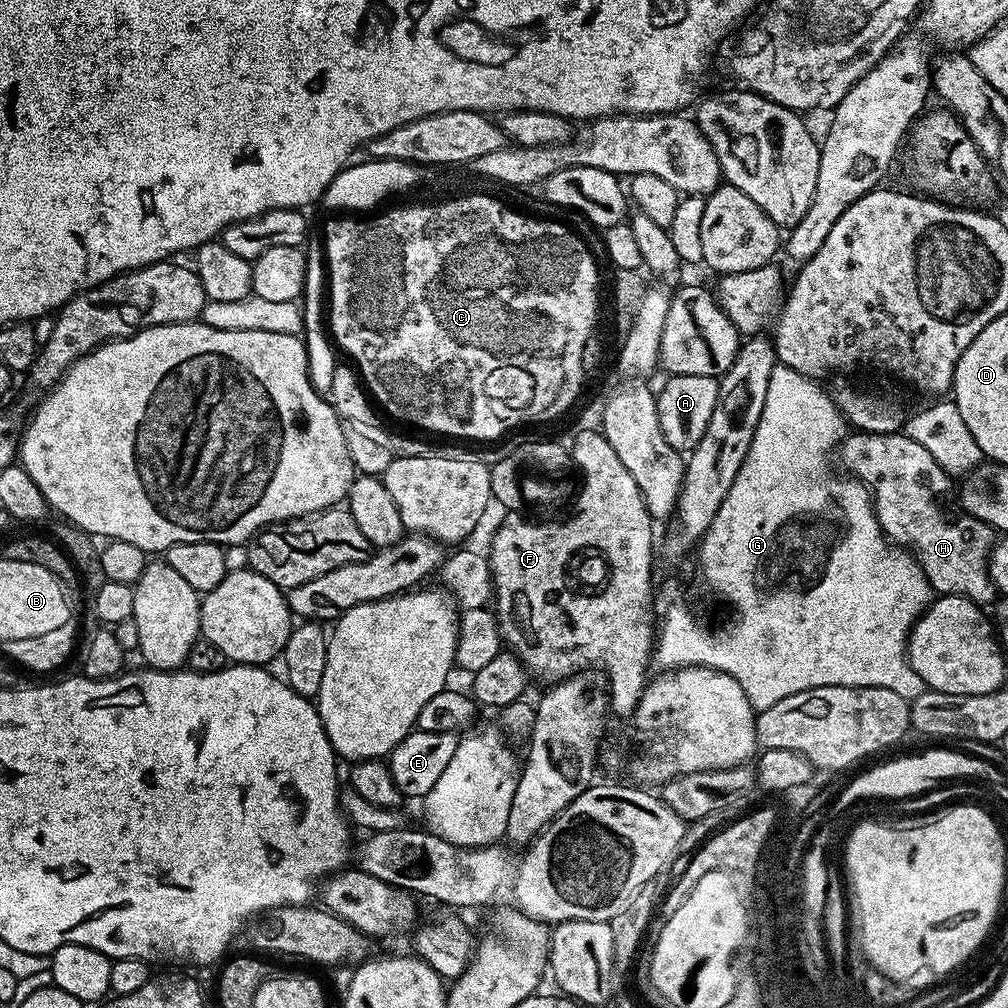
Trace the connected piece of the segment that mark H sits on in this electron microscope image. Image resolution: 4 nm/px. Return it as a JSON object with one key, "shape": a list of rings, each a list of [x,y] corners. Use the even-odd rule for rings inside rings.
{"shape":[[[856,430],[845,435],[838,448],[838,460],[839,456],[844,463],[843,471],[867,484],[874,497],[876,517],[884,535],[891,543],[915,556],[932,583],[933,593],[941,596],[961,596],[981,606],[988,606],[988,603],[991,605],[997,599],[996,583],[988,573],[988,555],[998,539],[997,533],[986,522],[975,520],[960,507],[954,495],[953,477],[934,460],[926,447],[905,436],[903,431],[874,434]]]}

